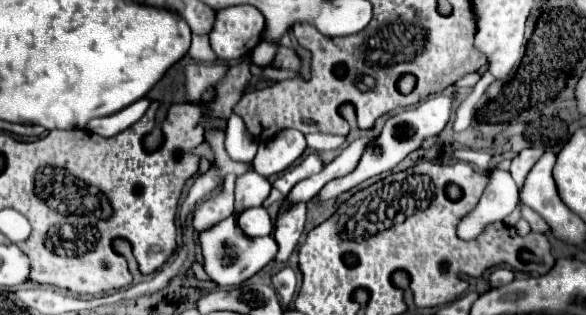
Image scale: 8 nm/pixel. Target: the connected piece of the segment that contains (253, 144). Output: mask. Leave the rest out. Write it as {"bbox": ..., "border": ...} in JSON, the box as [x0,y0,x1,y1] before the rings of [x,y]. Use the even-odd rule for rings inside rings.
{"bbox":[226,114,259,162],"border":[[[232,114],[226,126],[226,152],[232,160],[252,162],[256,156],[259,143],[248,134],[240,116]]]}

